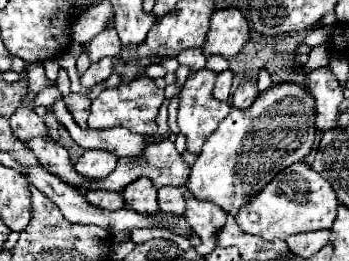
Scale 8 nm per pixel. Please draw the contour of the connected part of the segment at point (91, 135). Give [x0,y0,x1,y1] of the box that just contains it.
[53,100,153,158]

